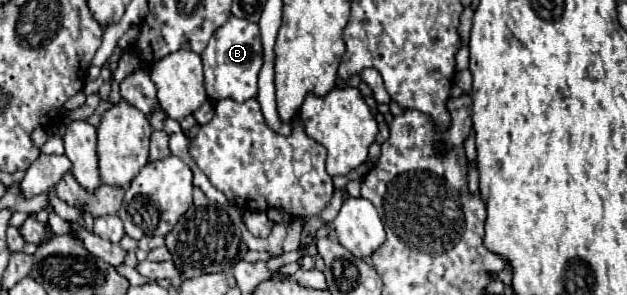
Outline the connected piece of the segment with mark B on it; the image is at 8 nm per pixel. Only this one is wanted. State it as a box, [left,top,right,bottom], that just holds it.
[201,17,263,103]

